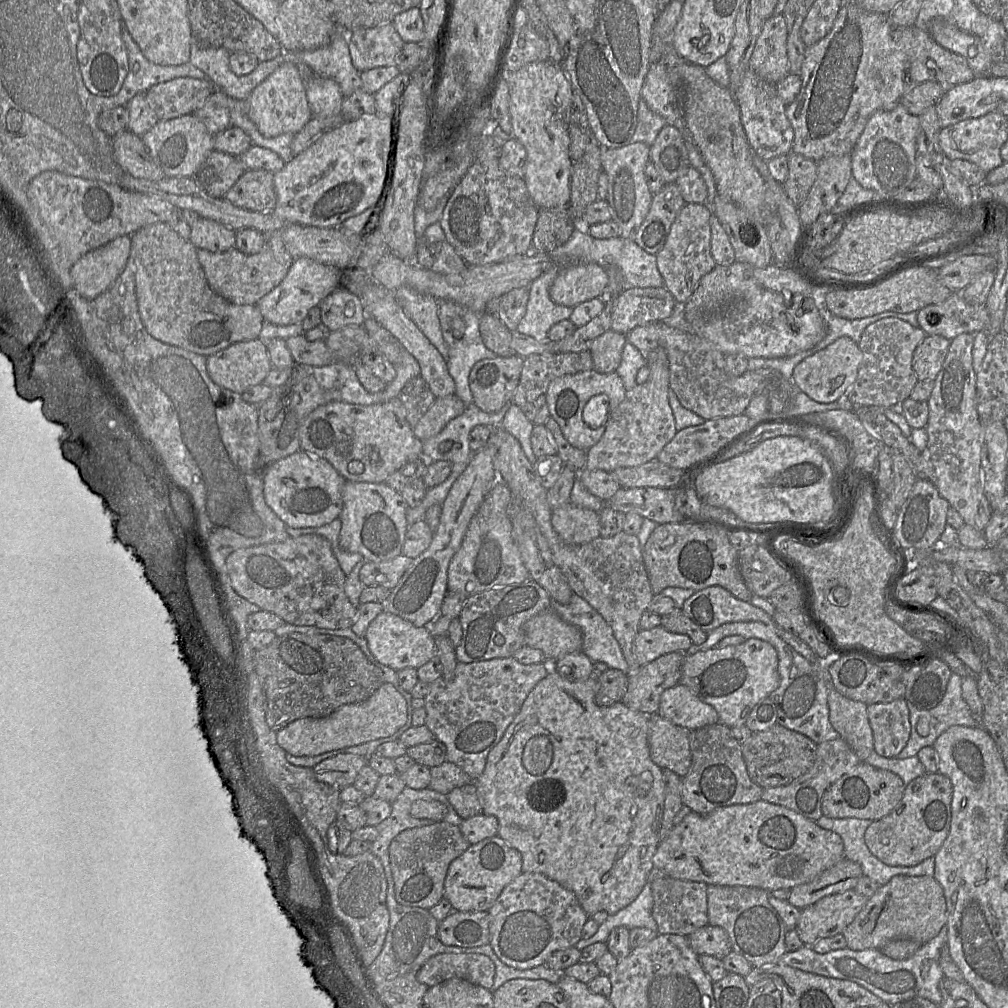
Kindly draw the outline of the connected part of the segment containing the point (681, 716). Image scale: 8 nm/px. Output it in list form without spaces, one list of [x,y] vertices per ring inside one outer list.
[[[680,683],[662,693],[659,713],[673,724],[690,730],[719,722],[717,711]]]

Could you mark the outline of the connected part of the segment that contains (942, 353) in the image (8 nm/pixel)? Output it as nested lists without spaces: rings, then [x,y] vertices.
[[[926,335],[913,353],[912,367],[919,381],[934,380],[939,373],[950,346],[950,341],[939,335]]]

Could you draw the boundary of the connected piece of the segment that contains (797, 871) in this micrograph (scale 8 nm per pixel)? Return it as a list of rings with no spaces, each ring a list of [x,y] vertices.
[[[760,799],[756,802],[747,804],[723,806],[706,814],[698,814],[691,811],[664,837],[652,858],[652,862],[653,867],[662,870],[665,876],[671,878],[694,882],[704,882],[708,885],[756,887],[771,892],[777,889],[792,889],[795,886],[808,883],[843,858],[845,858],[844,845],[839,834],[832,830],[827,830],[820,827],[816,821],[807,818],[787,807]]]

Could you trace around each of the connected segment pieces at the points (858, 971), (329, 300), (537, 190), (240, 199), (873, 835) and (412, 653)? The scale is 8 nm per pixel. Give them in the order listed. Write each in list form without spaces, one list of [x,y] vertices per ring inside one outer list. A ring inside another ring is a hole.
[[[947,926],[939,934],[923,944],[910,958],[894,960],[884,955],[878,948],[860,951],[849,948],[833,950],[825,954],[815,952],[811,946],[784,953],[777,963],[825,977],[853,981],[888,1003],[890,1006],[914,997],[925,998],[932,1003],[941,1003],[939,984],[944,978],[939,961],[941,951],[947,943]]]
[[[339,287],[319,303],[321,325],[333,332],[348,326],[359,326],[368,317],[360,295]]]
[[[550,59],[527,64],[517,71],[505,71],[509,86],[509,115],[513,138],[526,150],[523,180],[530,198],[539,209],[568,206],[573,163],[569,155],[570,137],[563,121],[563,113],[571,105],[574,95],[570,81],[560,64]]]
[[[246,170],[223,198],[243,209],[271,212],[276,203],[273,175],[267,170]]]
[[[926,773],[912,780],[897,807],[866,829],[864,840],[870,852],[886,865],[901,867],[934,857],[949,834],[952,794],[952,783],[943,774]]]
[[[386,610],[370,623],[364,638],[376,660],[396,671],[404,668],[418,669],[436,657],[435,637],[429,627],[416,627]]]

